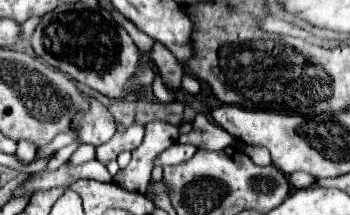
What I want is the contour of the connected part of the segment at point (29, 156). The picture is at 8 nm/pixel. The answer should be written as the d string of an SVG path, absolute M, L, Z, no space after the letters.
M20 141L18 149L16 149L16 159L20 163L30 163L34 157L36 157L36 147L28 141Z

